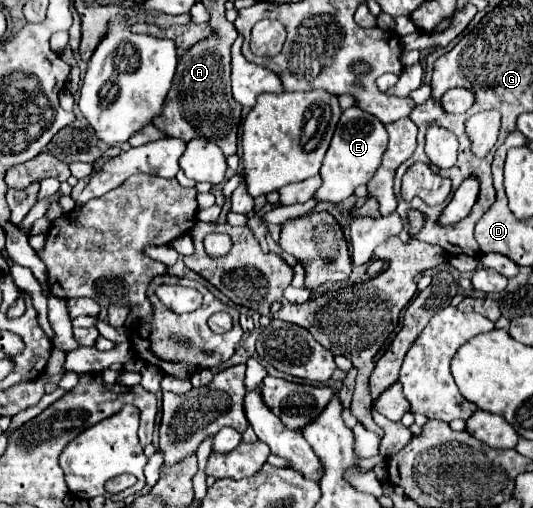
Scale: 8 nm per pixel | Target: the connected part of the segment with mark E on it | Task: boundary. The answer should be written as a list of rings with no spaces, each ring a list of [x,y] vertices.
[[[356,106],[344,110],[336,126],[336,132],[332,136],[330,148],[322,160],[322,168],[320,168],[322,186],[316,190],[314,200],[336,204],[350,198],[360,184],[368,184],[368,180],[374,176],[382,160],[382,154],[386,150],[386,144],[388,144],[388,134],[378,118],[366,114]]]

